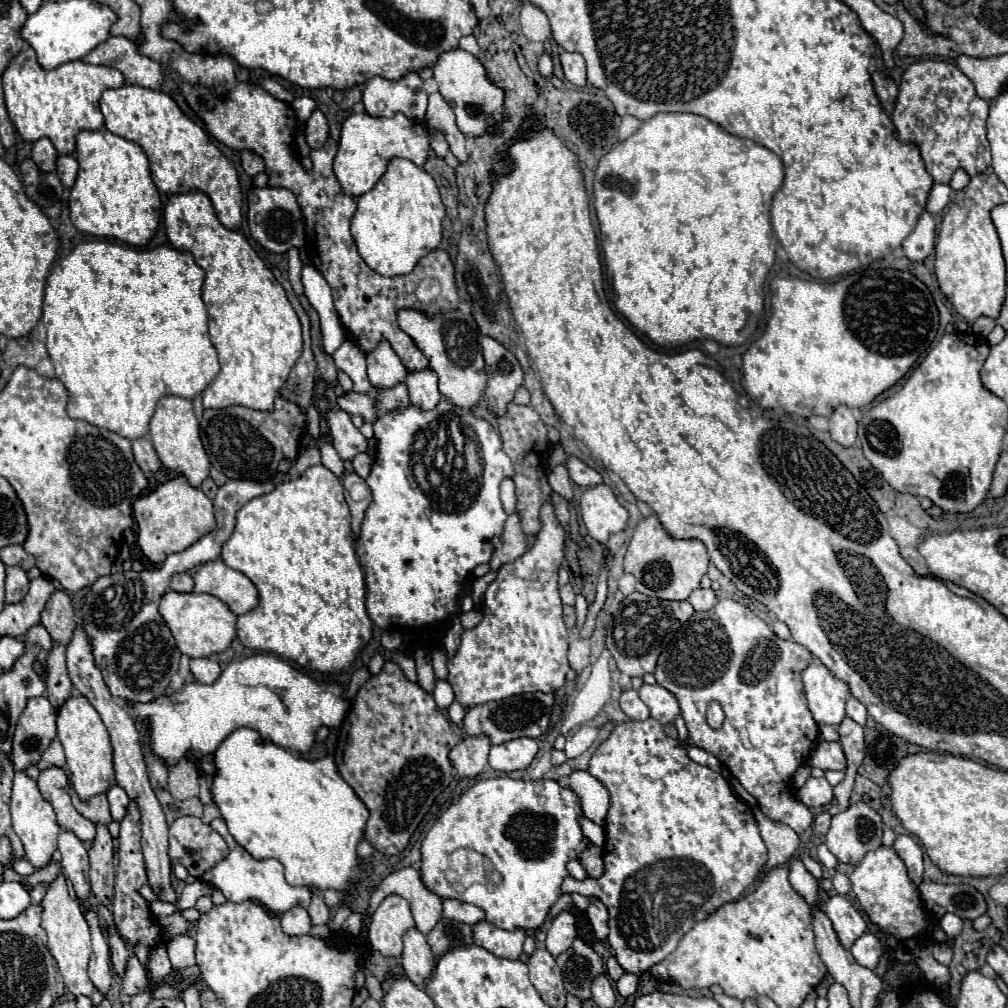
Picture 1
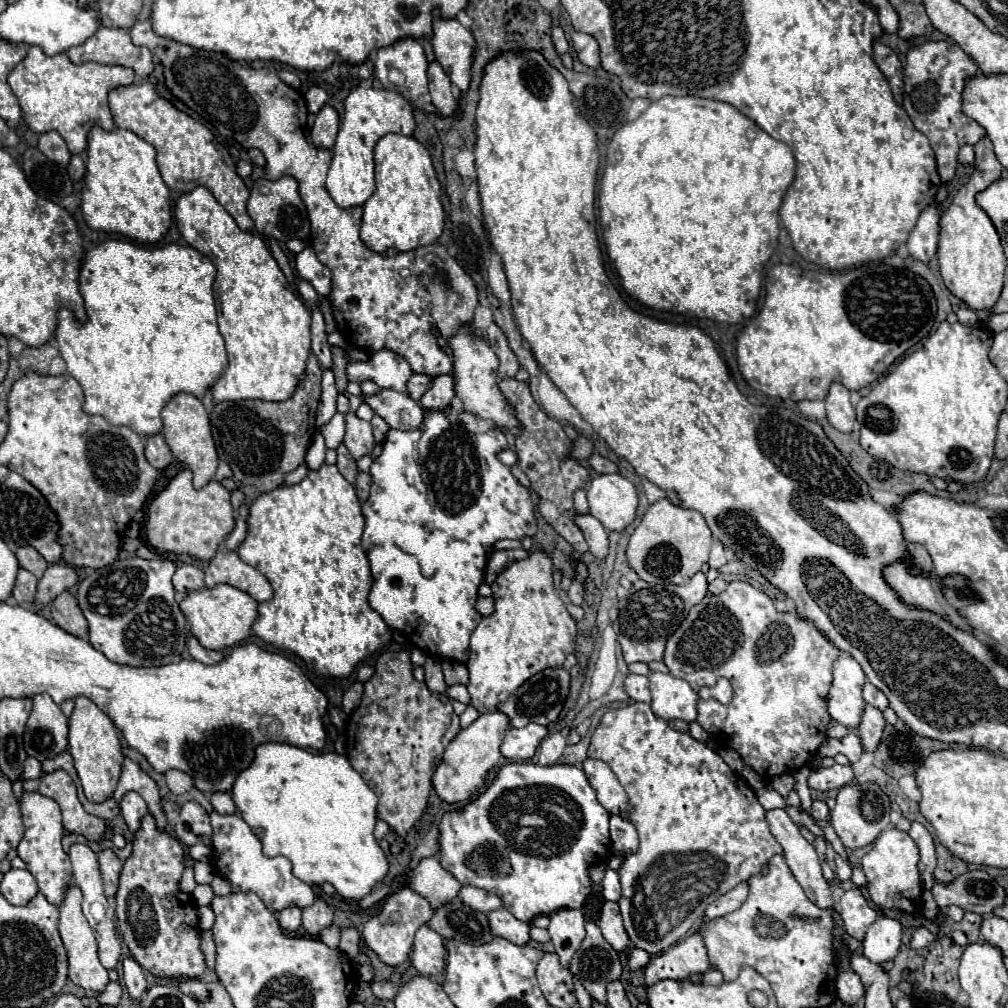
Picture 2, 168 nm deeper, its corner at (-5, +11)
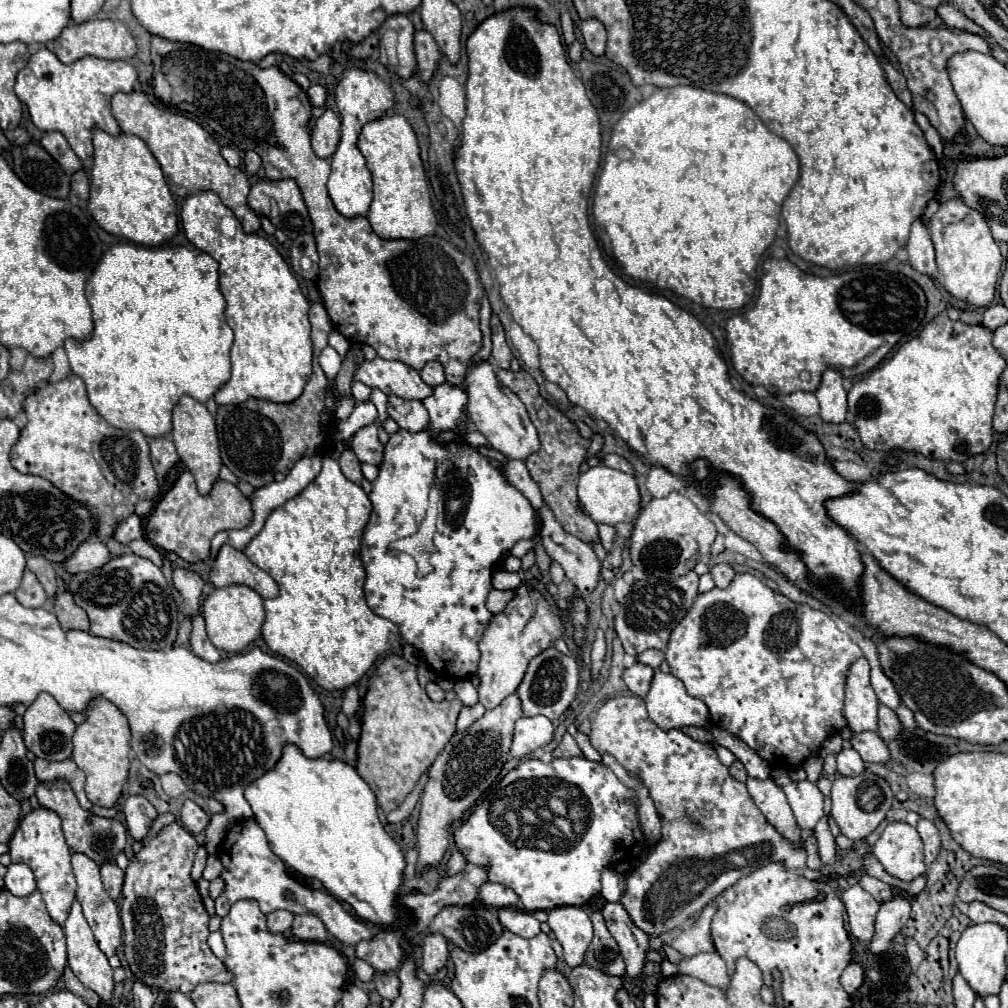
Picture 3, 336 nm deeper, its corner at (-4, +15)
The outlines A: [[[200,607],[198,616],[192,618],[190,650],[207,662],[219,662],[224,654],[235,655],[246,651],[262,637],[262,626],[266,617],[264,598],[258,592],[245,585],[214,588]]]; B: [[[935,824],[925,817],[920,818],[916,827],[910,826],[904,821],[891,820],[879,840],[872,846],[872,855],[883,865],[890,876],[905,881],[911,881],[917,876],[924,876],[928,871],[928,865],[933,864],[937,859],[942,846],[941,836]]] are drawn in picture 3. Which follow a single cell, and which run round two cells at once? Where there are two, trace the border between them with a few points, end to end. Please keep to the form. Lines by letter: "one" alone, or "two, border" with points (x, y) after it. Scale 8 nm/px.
A: two, border (201, 612), (208, 639), (223, 654)
B: two, border (916, 827), (915, 829), (920, 835), (920, 840), (923, 844), (923, 858), (927, 865)

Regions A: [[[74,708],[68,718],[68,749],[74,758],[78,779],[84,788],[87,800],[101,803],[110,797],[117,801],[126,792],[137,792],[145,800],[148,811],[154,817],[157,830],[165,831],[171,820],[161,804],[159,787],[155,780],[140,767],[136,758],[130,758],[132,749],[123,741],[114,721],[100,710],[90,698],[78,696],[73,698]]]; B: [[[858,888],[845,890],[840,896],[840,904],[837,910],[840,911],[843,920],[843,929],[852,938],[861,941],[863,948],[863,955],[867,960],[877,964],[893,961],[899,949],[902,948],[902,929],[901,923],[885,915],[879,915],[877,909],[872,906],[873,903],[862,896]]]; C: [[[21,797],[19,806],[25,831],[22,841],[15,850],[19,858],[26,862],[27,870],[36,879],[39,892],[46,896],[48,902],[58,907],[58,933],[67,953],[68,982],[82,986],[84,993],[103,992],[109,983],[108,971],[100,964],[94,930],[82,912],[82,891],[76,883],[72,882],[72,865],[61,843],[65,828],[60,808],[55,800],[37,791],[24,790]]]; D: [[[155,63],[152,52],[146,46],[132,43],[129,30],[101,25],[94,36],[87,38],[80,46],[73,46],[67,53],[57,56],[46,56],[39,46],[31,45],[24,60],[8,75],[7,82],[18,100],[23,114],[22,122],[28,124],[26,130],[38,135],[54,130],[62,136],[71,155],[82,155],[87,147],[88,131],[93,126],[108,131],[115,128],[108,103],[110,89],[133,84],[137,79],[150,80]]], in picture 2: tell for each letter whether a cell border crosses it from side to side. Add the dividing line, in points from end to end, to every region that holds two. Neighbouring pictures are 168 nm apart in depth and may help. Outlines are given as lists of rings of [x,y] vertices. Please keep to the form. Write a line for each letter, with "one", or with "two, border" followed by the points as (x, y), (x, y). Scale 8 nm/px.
A: two, border (123, 741), (120, 745), (123, 761), (113, 796)
B: two, border (879, 915), (865, 930), (861, 941)
C: two, border (71, 881), (65, 888), (62, 899), (57, 906)
D: two, border (67, 53), (75, 63), (91, 60), (99, 63), (127, 66), (137, 78)

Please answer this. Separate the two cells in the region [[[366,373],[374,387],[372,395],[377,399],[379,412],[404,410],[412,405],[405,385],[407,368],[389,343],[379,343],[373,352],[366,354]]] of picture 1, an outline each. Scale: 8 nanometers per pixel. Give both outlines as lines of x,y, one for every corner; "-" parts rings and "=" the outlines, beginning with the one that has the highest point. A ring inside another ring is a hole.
386,342
379,343
373,352
366,354
366,373
371,386
378,390
396,387
405,382
408,375
407,368
=
405,382
390,387
388,390
378,390
374,388
372,395
377,399
379,412
408,409
411,404
409,391

